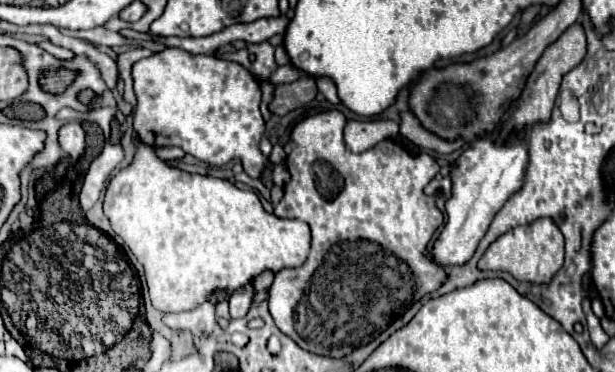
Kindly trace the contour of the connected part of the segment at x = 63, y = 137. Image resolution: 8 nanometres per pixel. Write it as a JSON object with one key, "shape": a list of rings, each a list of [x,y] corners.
{"shape":[[[74,122],[63,125],[59,131],[59,143],[61,149],[77,161],[85,151],[85,132],[81,124]]]}

